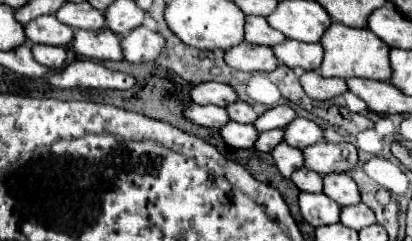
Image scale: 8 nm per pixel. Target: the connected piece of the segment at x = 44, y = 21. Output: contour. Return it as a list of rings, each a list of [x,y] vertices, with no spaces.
[[[40,16],[24,26],[24,36],[32,44],[68,46],[74,38],[74,32],[66,24],[58,22],[56,16]]]

